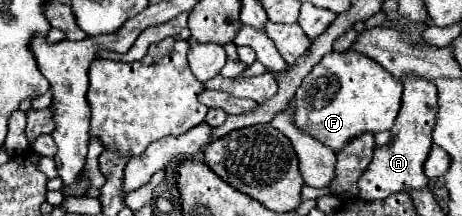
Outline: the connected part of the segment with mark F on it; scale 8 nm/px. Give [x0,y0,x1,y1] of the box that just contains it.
[290,50,402,152]

